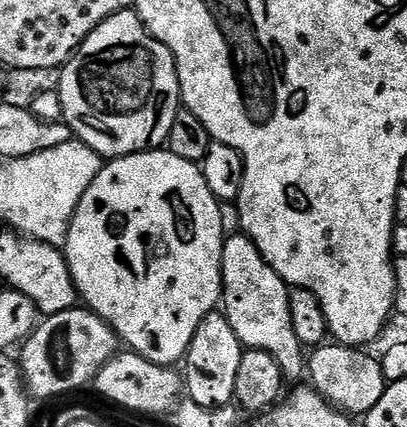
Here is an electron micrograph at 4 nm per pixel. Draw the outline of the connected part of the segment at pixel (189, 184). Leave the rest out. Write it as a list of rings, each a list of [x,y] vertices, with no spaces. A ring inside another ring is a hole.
[[[148,150],[135,152],[132,156],[116,156],[110,162],[104,163],[103,168],[93,178],[89,190],[85,190],[85,198],[77,206],[67,231],[65,255],[67,265],[73,274],[75,289],[79,291],[79,299],[92,312],[96,312],[105,322],[109,322],[113,331],[119,335],[120,341],[130,351],[143,356],[149,362],[164,366],[175,366],[186,357],[189,346],[193,342],[193,334],[197,334],[197,326],[210,312],[220,307],[223,295],[223,275],[221,274],[221,254],[223,253],[223,216],[219,213],[220,201],[205,186],[203,169],[193,162],[185,162],[185,158],[177,158],[177,154],[166,150]]]

